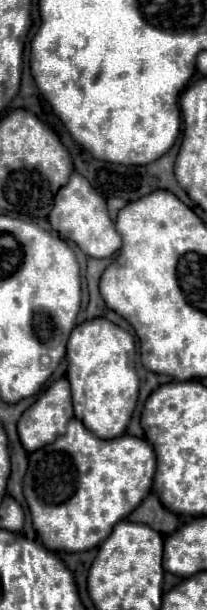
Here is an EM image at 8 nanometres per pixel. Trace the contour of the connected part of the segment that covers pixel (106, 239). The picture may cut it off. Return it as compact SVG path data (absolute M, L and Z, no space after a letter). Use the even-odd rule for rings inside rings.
M73 172L69 182L57 192L55 202L53 202L53 210L49 212L49 224L63 238L73 240L87 256L107 258L121 248L121 236L109 218L105 198L79 172Z

